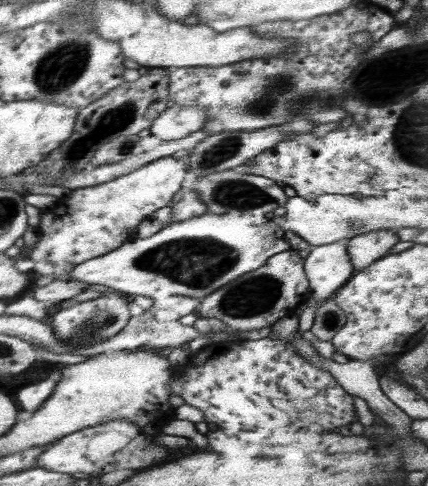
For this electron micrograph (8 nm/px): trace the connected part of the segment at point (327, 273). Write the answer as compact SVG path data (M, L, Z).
M341 240L317 246L304 259L308 289L320 305L354 274L346 245L347 240Z

